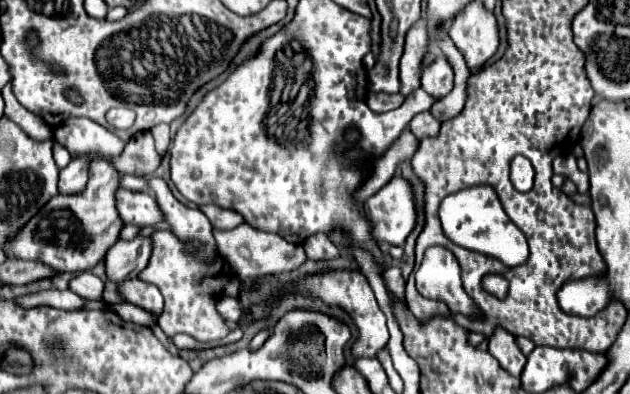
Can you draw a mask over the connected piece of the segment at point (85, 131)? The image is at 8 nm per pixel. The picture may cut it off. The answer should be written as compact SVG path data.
M68 118L54 128L54 140L68 148L68 152L84 154L96 152L106 160L112 160L122 154L124 142L112 134L108 128L92 122L90 118Z

